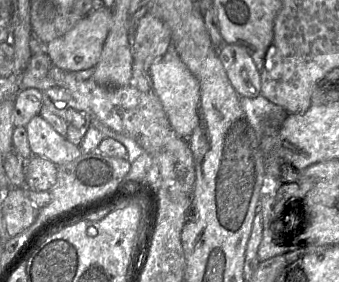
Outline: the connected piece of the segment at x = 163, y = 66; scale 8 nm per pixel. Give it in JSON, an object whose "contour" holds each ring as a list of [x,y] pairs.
{"contour":[[[171,44],[165,55],[149,69],[153,91],[160,100],[173,131],[184,139],[188,139],[198,125],[197,108],[200,98],[200,87],[196,77],[178,56]]]}

